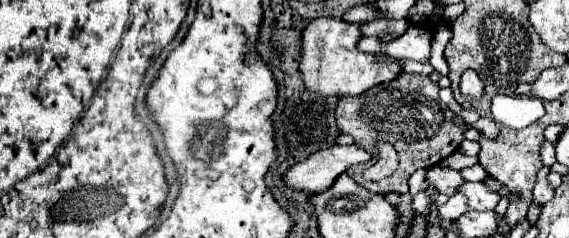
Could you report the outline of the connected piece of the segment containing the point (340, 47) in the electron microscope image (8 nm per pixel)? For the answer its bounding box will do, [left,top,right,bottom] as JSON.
[301,18,403,96]

